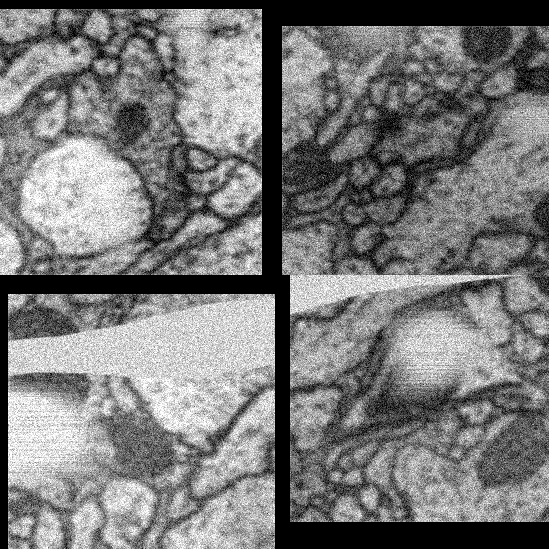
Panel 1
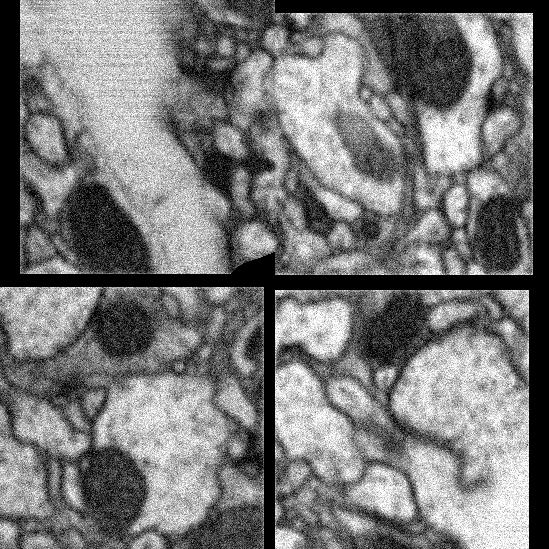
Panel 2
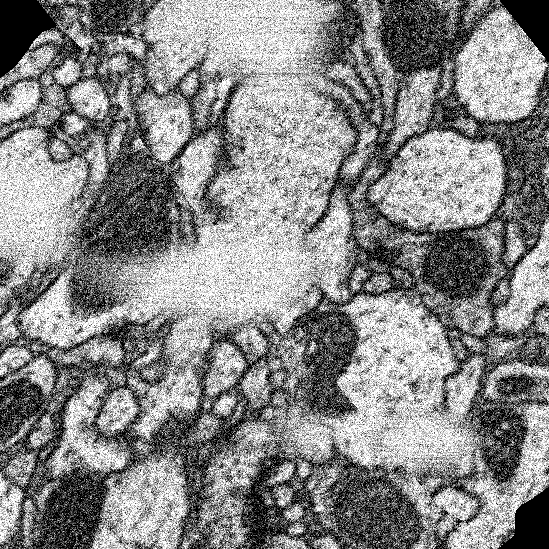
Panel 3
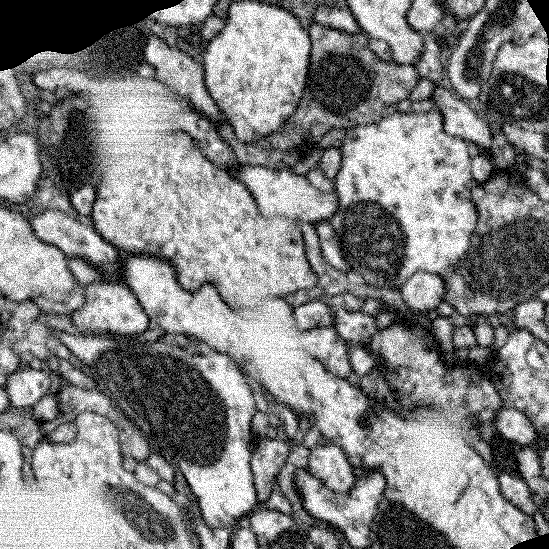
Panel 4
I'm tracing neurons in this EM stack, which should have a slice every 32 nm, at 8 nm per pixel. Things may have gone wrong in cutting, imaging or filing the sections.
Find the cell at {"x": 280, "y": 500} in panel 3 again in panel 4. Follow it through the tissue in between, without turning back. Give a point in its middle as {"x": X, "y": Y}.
{"x": 465, "y": 336}

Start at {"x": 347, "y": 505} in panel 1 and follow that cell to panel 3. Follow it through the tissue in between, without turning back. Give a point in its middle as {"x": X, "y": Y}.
{"x": 87, "y": 98}

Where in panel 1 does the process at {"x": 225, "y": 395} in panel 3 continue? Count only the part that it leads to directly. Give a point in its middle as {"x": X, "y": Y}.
{"x": 395, "y": 179}

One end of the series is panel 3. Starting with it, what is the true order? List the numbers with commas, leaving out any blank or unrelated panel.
3, 4, 2, 1

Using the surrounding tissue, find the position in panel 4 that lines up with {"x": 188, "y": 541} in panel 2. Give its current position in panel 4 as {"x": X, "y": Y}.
{"x": 459, "y": 272}

